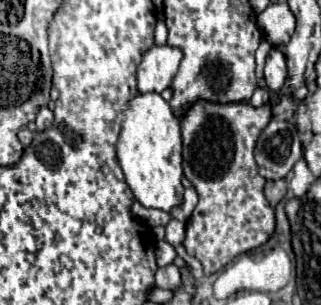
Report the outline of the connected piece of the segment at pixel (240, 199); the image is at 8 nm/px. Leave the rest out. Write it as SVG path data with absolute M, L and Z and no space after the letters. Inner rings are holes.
M194 101L188 107L188 113L180 117L182 123L182 141L184 141L184 175L190 179L198 193L198 205L192 211L186 223L186 239L184 249L188 255L196 257L202 263L204 275L212 275L224 269L236 255L246 253L264 245L274 233L274 207L264 197L264 177L258 175L254 161L254 145L262 129L270 123L270 105L264 103L260 107L252 107L250 101L238 101L236 105L220 105L212 101Z

